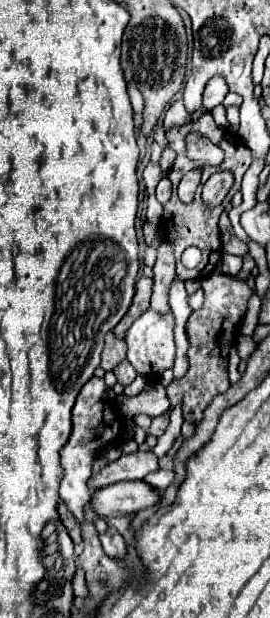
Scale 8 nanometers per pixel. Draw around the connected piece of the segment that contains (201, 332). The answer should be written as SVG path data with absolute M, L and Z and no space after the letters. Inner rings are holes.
M211 273L207 279L201 279L201 287L205 291L205 303L199 311L193 311L187 321L187 339L189 339L189 371L183 379L173 381L167 387L167 395L171 405L183 403L185 421L195 423L203 417L205 407L217 393L229 389L227 377L227 355L237 337L239 323L247 311L247 301L251 297L251 289L247 281L239 281L231 275Z

